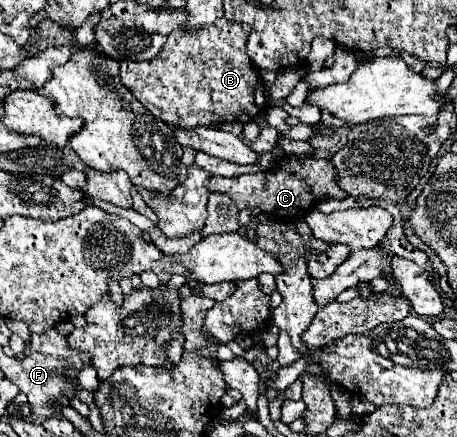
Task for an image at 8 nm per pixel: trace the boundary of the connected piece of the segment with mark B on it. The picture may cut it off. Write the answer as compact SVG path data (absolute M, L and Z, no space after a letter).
M217 19L209 27L201 27L197 35L183 35L181 29L173 31L167 37L165 47L159 51L157 57L149 61L121 61L119 77L131 93L137 97L145 109L149 109L155 117L165 119L167 123L181 123L181 127L195 127L195 125L219 125L219 123L249 123L265 113L269 99L267 89L259 71L253 69L253 63L247 55L247 39L249 39L249 25L247 23L229 23L225 19Z

